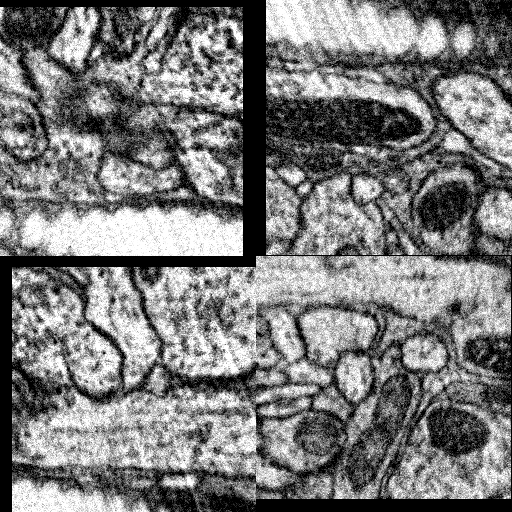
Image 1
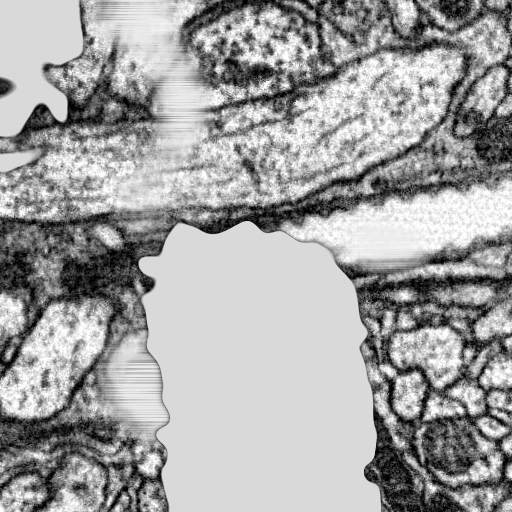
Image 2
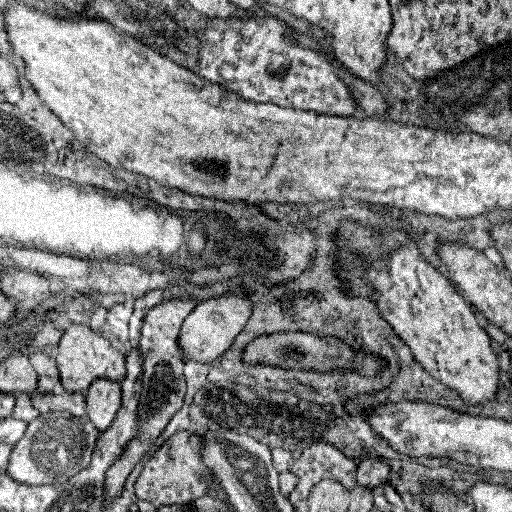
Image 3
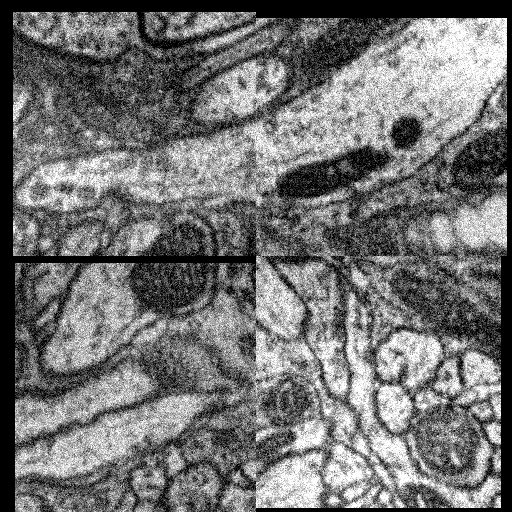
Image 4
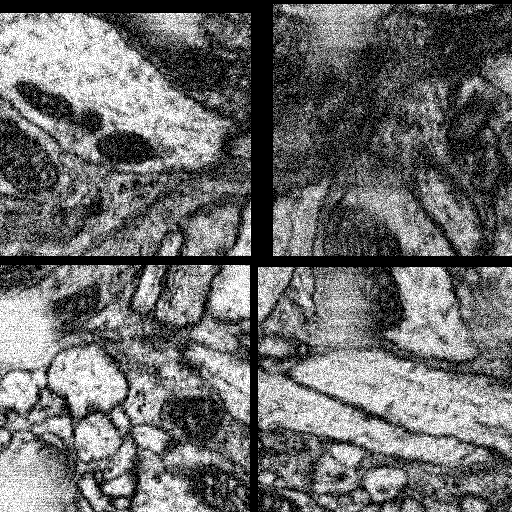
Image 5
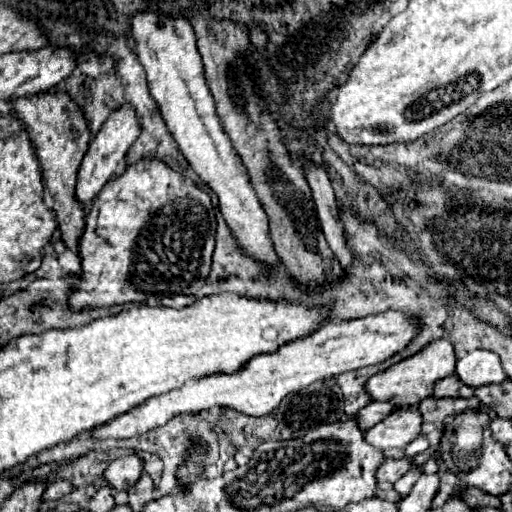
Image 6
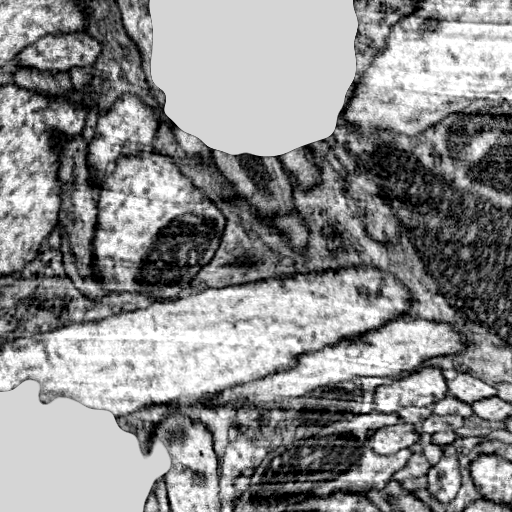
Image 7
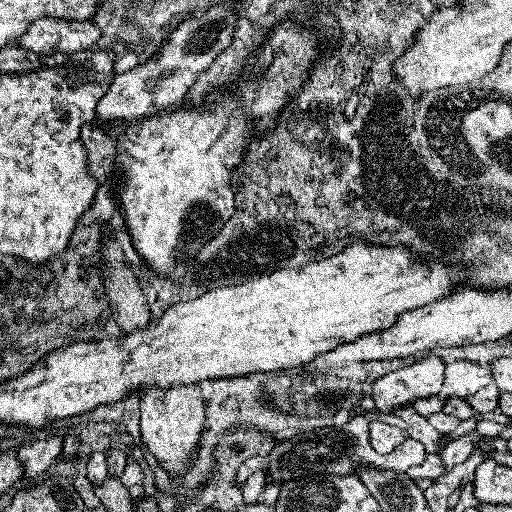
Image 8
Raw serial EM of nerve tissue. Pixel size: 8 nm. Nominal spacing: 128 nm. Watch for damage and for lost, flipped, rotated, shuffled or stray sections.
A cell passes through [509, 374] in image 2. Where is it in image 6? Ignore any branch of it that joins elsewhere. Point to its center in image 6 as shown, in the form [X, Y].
[478, 368]

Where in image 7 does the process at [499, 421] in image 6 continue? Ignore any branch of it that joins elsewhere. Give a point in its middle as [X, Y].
[498, 447]

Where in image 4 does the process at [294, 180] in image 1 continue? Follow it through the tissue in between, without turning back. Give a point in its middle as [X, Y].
[251, 469]

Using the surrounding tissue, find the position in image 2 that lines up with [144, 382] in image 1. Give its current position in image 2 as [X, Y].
[116, 122]

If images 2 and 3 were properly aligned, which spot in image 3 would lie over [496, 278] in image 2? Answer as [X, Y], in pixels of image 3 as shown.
[15, 278]

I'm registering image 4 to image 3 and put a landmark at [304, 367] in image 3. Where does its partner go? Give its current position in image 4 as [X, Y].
[222, 374]

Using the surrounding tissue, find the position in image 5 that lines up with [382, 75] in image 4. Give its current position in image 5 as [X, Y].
[111, 69]

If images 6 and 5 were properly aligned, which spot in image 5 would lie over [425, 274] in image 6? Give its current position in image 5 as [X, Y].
[85, 284]

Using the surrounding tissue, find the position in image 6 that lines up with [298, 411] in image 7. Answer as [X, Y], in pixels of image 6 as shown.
[291, 410]

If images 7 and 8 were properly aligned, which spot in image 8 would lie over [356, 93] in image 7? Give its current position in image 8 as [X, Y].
[359, 93]

